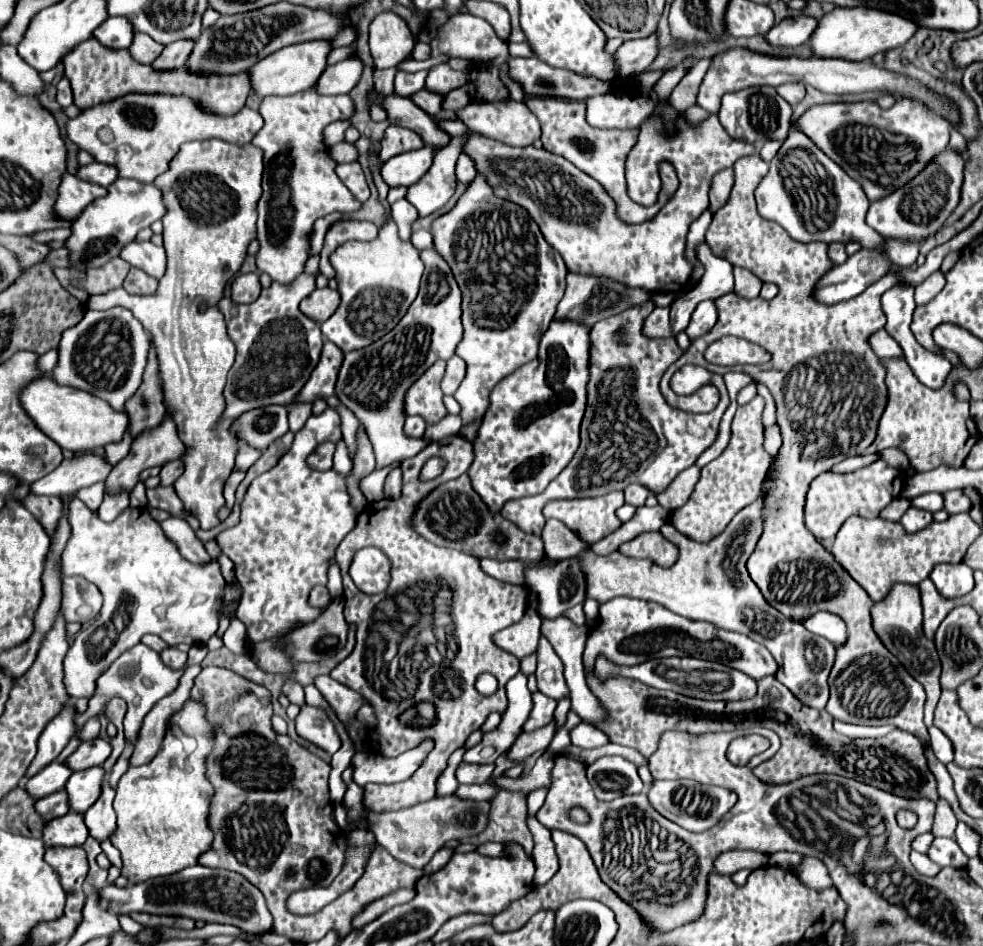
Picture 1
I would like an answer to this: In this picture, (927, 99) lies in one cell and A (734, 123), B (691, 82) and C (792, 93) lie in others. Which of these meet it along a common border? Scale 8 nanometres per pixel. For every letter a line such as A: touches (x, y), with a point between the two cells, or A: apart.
A: touches (741, 89)
B: touches (702, 81)
C: touches (790, 82)

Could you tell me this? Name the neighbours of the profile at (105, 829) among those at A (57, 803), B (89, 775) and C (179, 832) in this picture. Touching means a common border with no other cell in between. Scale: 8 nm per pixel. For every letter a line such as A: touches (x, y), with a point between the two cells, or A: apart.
A: apart
B: touches (98, 797)
C: touches (115, 813)

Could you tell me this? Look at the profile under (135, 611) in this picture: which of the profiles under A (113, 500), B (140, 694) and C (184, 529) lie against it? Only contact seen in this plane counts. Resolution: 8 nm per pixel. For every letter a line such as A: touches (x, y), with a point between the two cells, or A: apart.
A: touches (114, 518)
B: touches (108, 667)
C: touches (178, 548)

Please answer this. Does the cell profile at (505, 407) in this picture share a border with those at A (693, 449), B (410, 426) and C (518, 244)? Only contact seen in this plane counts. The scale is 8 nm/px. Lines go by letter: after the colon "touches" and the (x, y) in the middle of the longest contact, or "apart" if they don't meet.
A: touches (579, 430)
B: apart
C: touches (516, 369)

